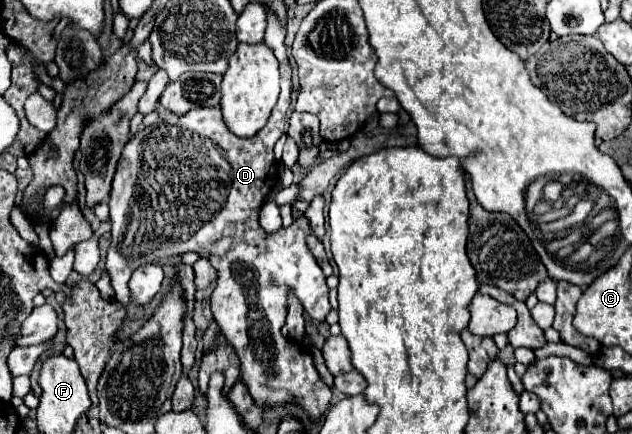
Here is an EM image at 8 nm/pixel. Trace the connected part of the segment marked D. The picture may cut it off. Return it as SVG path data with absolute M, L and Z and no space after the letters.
M267 16L267 30L265 30L265 44L275 52L275 58L279 60L279 68L281 68L281 94L271 116L269 116L269 122L265 124L265 128L261 128L261 132L257 136L251 136L251 138L239 138L239 136L233 136L233 132L229 132L225 128L225 122L223 122L223 116L221 116L221 110L219 108L195 108L183 116L171 116L169 120L161 120L149 128L143 128L137 132L137 136L133 140L129 140L123 148L123 154L119 158L119 164L117 164L117 172L115 172L115 178L113 178L113 188L111 188L111 198L109 198L109 208L111 208L111 246L107 250L107 258L105 258L105 270L107 274L111 276L111 286L115 290L115 300L121 302L121 304L129 304L129 288L127 288L127 282L131 278L131 274L139 268L139 266L145 266L145 264L155 264L157 260L163 260L163 258L171 258L171 256L177 256L177 254L185 254L185 252L197 252L199 256L211 260L211 264L215 266L217 274L219 274L219 282L217 282L217 288L215 292L211 294L211 312L213 312L213 318L215 322L219 324L221 332L227 336L229 344L235 348L235 352L239 354L239 360L241 360L241 380L249 386L249 394L253 396L253 400L257 400L257 404L261 406L269 406L269 404L283 404L291 398L297 398L299 404L311 414L311 418L319 418L327 408L329 408L329 400L331 400L331 390L325 382L321 382L315 366L313 366L313 358L309 354L307 348L299 348L297 344L291 344L283 334L281 334L281 328L285 324L285 316L287 316L287 298L289 298L289 292L293 292L303 308L309 312L309 318L315 320L315 322L323 322L325 316L331 312L331 304L329 304L329 288L325 284L325 274L321 270L321 266L317 264L317 260L313 258L313 254L309 252L305 240L307 236L311 234L311 226L309 226L309 220L305 216L299 216L289 228L281 228L277 232L265 232L259 224L259 212L261 212L261 206L265 204L269 192L277 186L279 182L279 176L277 176L277 164L275 164L275 158L273 158L273 146L275 142L279 140L279 136L287 132L286 126L286 114L287 108L289 108L289 96L291 96L291 64L287 60L287 54L285 54L285 46L283 46L283 40L285 40L285 28L281 28L275 20L275 16Z

